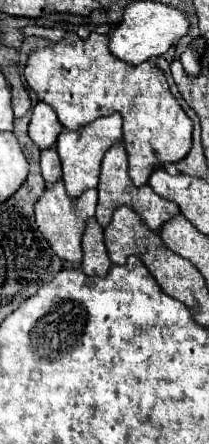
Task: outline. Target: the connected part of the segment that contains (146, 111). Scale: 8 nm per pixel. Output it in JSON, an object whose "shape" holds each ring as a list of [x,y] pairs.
{"shape":[[[92,32],[86,41],[82,41],[76,33],[66,33],[60,43],[38,49],[30,55],[28,65],[24,69],[24,79],[28,87],[36,91],[38,99],[48,103],[58,113],[60,123],[70,131],[78,131],[98,117],[120,113],[124,119],[124,145],[130,161],[130,179],[136,187],[146,185],[154,169],[184,159],[192,147],[192,121],[172,97],[164,73],[158,71],[152,61],[146,61],[138,67],[130,67],[128,63],[114,59],[114,55],[110,55],[106,47],[106,35]]]}

